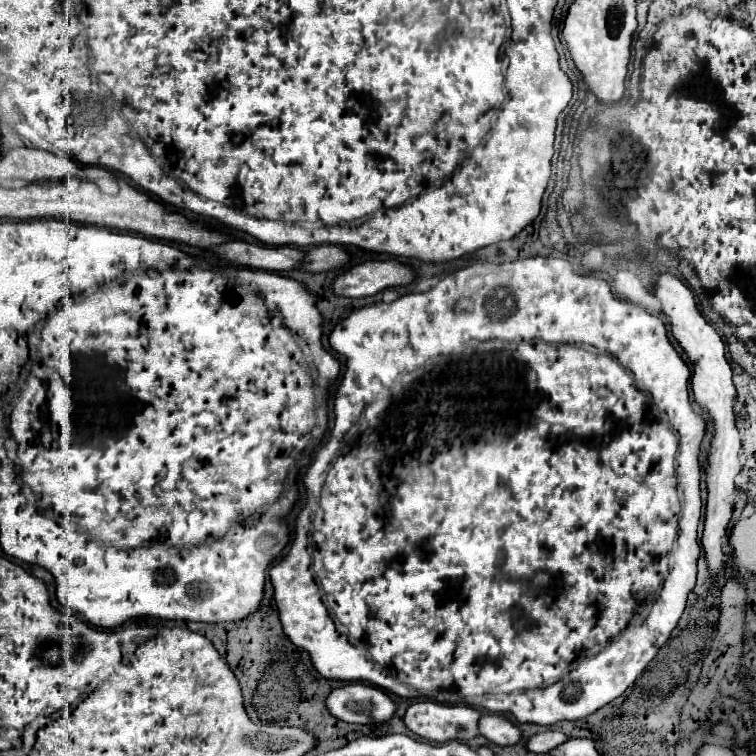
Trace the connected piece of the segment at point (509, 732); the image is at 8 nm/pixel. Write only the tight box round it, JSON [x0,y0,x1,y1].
[480,715,520,745]

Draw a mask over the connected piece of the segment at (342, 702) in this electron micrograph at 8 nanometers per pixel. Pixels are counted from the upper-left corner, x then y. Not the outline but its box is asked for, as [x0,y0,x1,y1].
[326,683,396,723]

